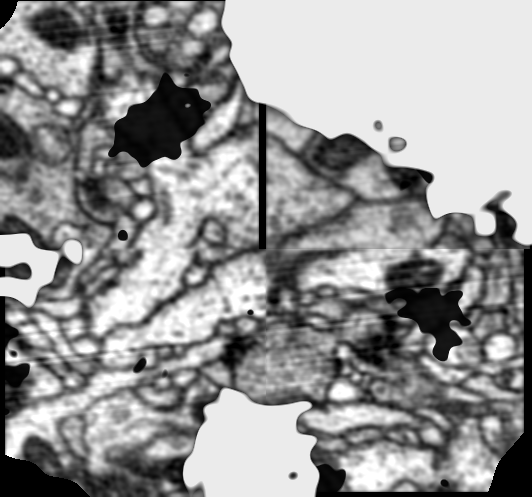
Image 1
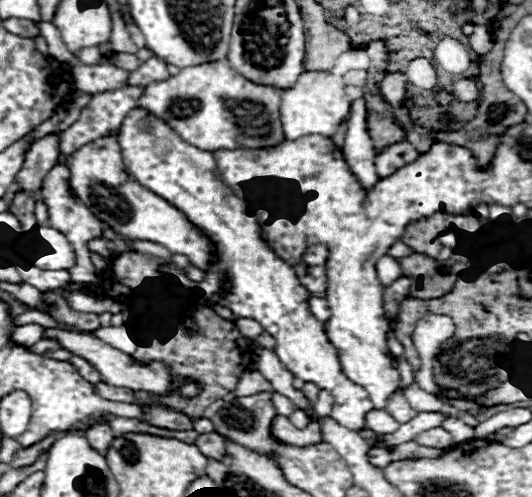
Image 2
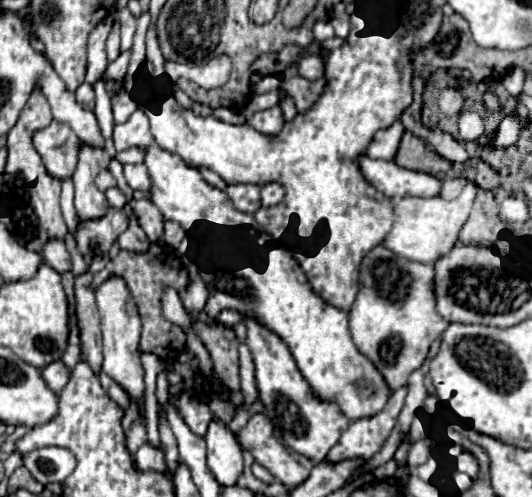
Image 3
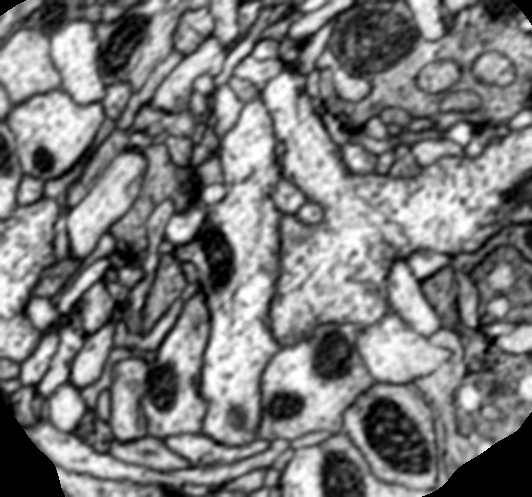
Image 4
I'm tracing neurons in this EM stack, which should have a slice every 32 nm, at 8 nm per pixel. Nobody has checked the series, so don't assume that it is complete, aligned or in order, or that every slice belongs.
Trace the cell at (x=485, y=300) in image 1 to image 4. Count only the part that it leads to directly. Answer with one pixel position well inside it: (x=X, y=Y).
(x=149, y=451)

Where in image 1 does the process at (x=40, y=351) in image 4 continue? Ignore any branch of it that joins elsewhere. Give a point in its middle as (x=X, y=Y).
(x=483, y=384)

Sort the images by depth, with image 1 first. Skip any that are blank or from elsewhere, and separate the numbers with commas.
1, 2, 3, 4

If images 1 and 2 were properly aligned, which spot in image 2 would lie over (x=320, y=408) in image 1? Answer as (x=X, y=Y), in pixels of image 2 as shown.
(x=133, y=365)

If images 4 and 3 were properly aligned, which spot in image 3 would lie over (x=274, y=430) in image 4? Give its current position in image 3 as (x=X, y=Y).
(x=401, y=370)

